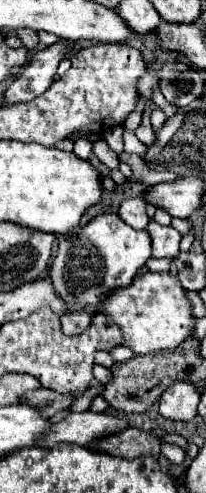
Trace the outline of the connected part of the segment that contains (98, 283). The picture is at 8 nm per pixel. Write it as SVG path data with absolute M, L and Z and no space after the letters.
M103 213L73 231L73 235L59 235L53 253L49 279L57 295L69 305L69 315L61 317L61 329L65 335L77 335L89 327L93 309L97 309L113 289L131 285L137 271L151 257L151 241L145 229L135 231L115 213Z

